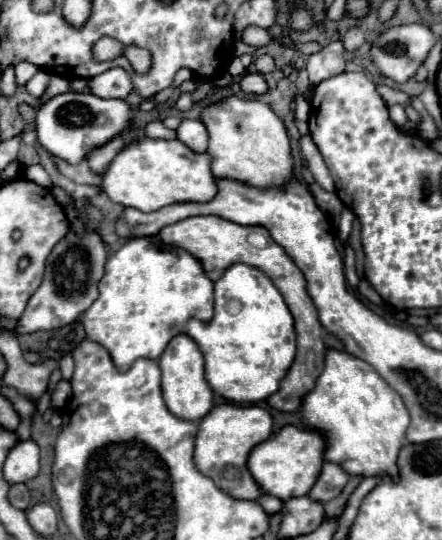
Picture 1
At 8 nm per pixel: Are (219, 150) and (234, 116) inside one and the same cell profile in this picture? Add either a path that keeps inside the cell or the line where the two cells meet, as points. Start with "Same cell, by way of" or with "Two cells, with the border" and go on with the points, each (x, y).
Same cell, by way of (222, 133)

